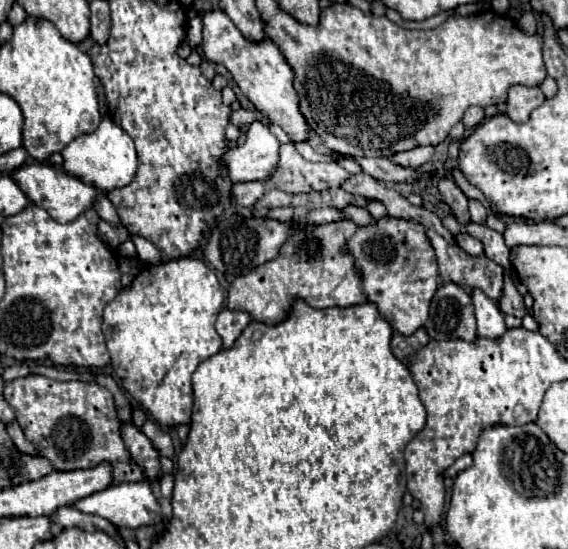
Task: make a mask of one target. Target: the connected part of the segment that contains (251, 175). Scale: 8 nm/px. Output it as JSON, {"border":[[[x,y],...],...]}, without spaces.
{"border":[[[252,122],[246,140],[224,156],[232,182],[266,180],[276,170],[280,156],[278,138],[262,122]]]}

